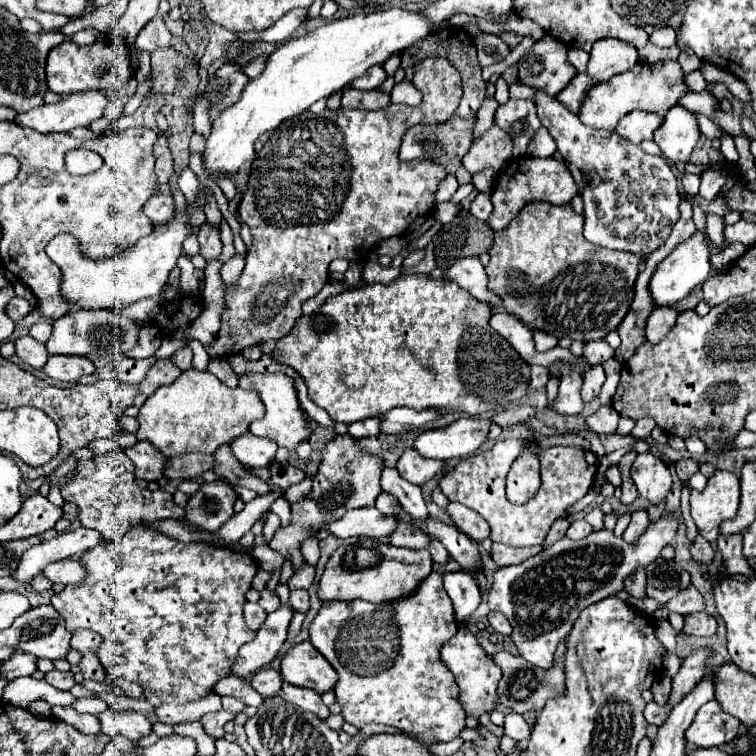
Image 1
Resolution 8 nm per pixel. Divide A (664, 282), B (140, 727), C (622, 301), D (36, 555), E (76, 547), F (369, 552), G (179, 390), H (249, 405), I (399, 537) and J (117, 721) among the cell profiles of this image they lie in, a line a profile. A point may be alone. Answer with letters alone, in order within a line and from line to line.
A
B J
C
D E
F
G H
I

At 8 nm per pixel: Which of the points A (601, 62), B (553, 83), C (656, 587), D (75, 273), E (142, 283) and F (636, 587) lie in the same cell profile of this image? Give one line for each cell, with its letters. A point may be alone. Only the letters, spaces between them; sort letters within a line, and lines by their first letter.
A
B
C
D E
F

